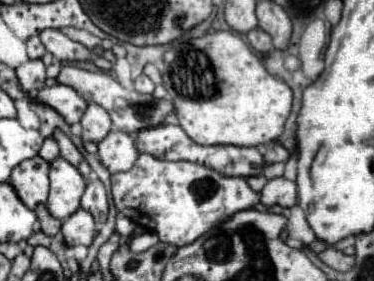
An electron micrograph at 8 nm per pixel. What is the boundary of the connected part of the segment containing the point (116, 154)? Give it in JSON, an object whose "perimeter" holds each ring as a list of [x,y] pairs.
{"perimeter":[[[109,132],[97,146],[99,160],[111,174],[129,170],[139,156],[133,146],[133,136],[125,132]]]}

